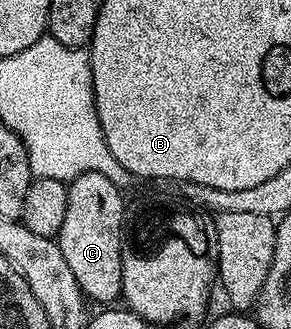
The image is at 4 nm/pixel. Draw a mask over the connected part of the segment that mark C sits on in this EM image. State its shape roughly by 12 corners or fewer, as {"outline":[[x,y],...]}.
{"outline":[[101,173],[67,182],[58,244],[81,294],[122,294],[126,201]]}

